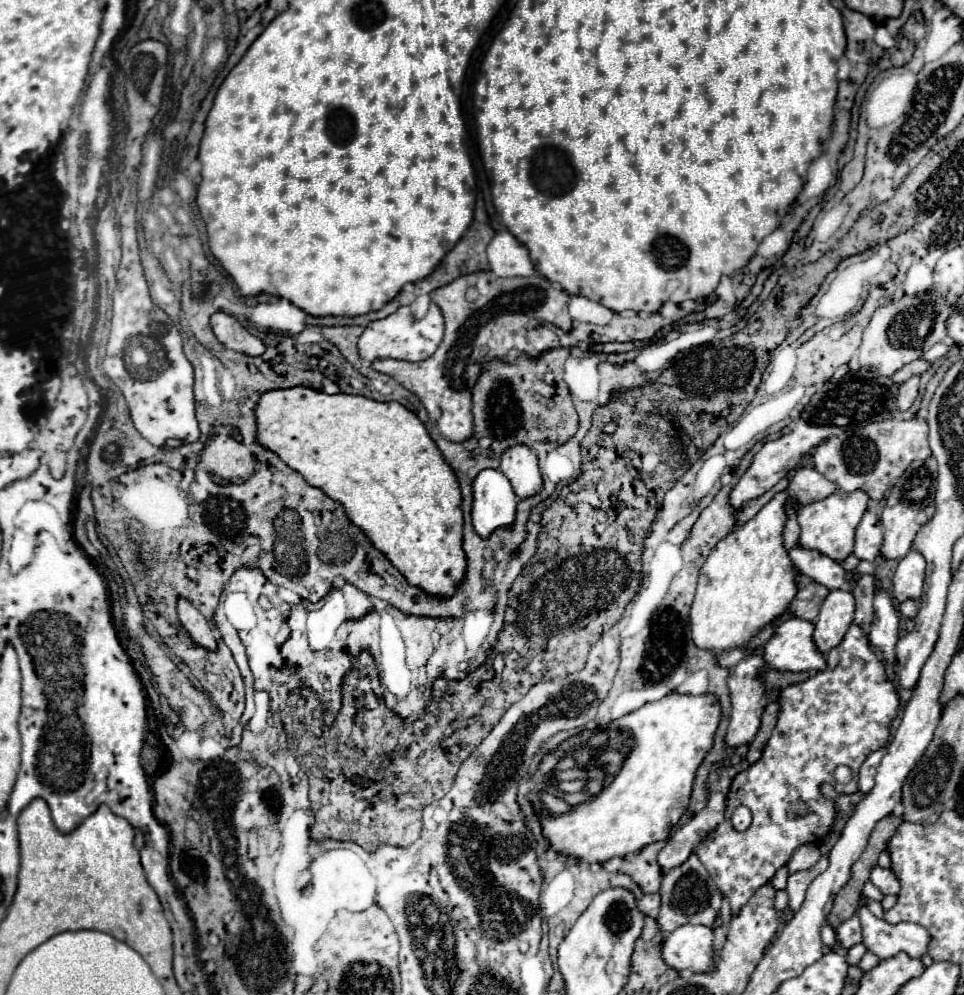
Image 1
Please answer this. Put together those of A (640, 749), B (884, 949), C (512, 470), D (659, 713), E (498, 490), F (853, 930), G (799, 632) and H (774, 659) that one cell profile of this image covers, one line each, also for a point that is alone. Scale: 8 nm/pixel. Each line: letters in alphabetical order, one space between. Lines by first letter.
A D
B
C
E
F
G H

